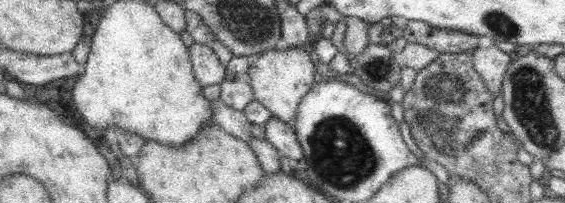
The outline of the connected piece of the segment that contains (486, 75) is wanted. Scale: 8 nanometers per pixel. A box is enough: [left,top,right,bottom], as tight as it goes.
[472,44,513,98]

